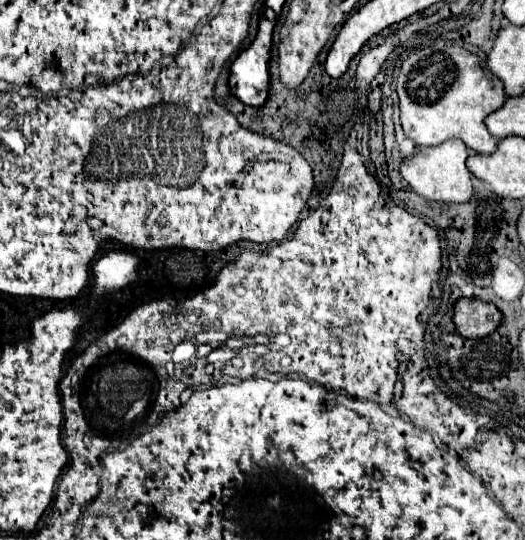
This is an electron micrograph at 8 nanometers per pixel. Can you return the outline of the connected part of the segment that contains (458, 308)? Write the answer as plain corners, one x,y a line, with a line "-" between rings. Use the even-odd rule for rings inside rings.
459,298
453,306
455,332
463,338
481,338
491,334
501,322
501,312
495,304
477,298

